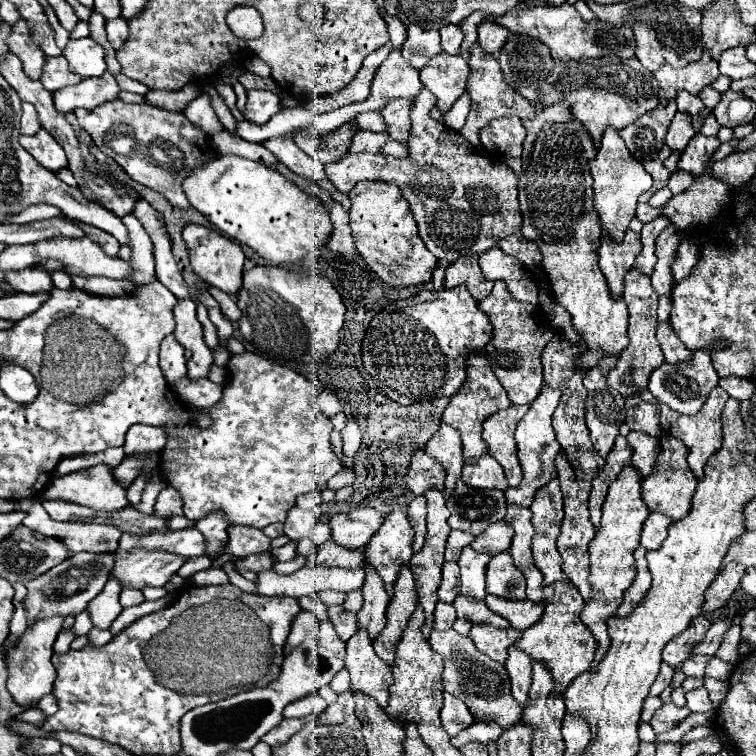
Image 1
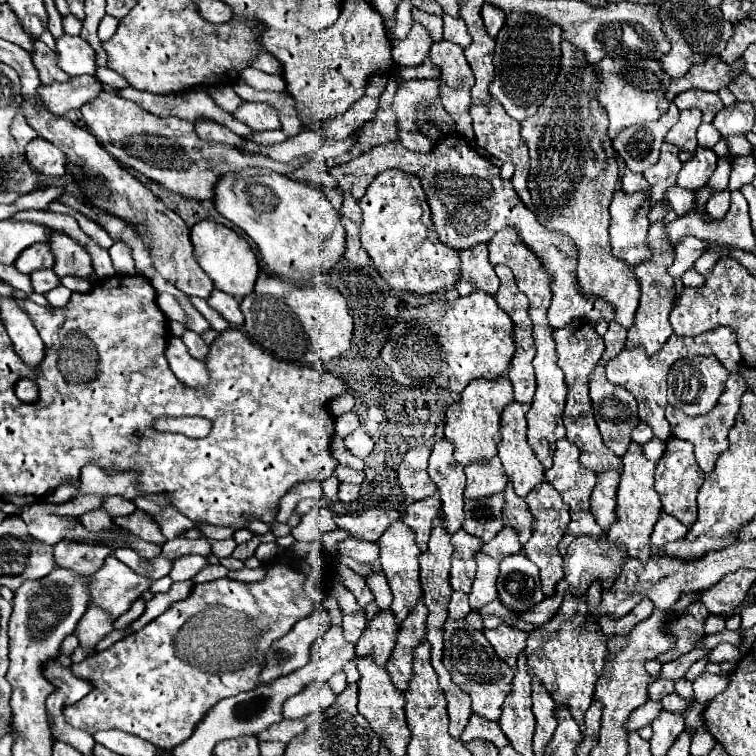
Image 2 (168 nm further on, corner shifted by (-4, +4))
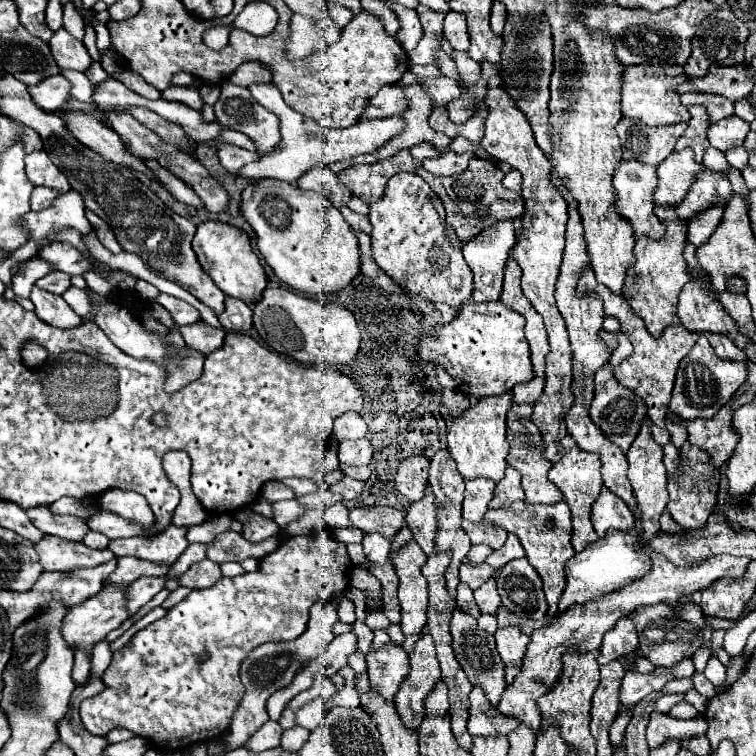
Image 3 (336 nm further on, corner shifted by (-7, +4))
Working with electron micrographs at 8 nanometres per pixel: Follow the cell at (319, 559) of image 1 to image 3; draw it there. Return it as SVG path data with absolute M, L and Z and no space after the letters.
M365 534L363 536L363 548L365 548L365 558L369 562L377 562L377 564L389 562L391 542L387 538L383 538L381 534Z

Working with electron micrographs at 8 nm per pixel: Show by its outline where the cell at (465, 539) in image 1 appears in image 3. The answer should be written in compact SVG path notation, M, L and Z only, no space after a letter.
M475 544L475 546L471 546L471 550L469 550L469 554L467 554L467 562L469 564L481 564L481 562L485 562L485 558L491 554L493 550L489 548L489 546L485 546L485 544Z

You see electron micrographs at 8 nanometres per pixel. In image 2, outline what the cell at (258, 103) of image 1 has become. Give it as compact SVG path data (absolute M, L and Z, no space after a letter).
M242 102L240 110L234 110L232 116L246 126L250 126L254 132L264 132L264 130L278 130L280 120L276 108L270 104L256 104L256 102Z

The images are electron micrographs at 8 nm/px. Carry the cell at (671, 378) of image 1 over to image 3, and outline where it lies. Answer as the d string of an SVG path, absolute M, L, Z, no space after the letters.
M701 334L695 348L679 364L669 408L671 408L671 412L675 412L687 420L713 418L715 412L719 412L721 406L739 390L739 386L745 382L745 378L747 378L747 366L741 362L727 362L727 360L717 358L711 344Z

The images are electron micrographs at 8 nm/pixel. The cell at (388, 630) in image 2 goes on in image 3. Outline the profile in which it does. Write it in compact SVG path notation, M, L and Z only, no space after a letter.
M389 642L365 654L371 686L387 700L393 700L401 680L407 676L407 652L403 646Z

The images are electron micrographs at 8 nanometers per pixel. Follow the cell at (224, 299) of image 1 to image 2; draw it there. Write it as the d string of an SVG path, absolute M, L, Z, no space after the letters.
M214 290L212 296L208 298L208 304L224 316L224 320L230 324L230 326L242 326L244 324L244 316L240 312L240 304L234 296L226 294L226 292L220 292L220 290Z

